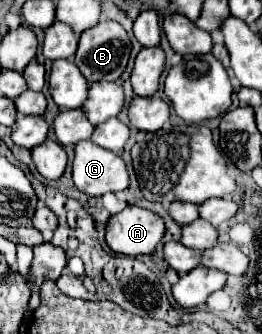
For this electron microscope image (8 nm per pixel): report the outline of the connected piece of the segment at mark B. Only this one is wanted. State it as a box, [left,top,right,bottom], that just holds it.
[74,19,132,83]

